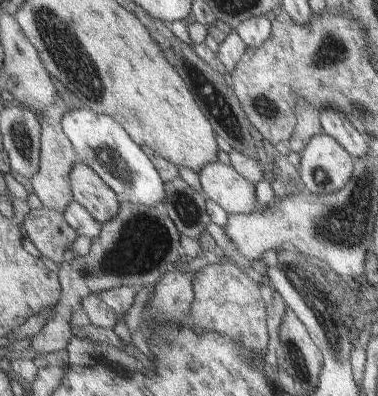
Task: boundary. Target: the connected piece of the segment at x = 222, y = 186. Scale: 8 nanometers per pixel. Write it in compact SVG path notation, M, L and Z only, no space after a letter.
M209 163L199 173L206 198L219 203L228 213L249 214L257 209L255 183L245 179L232 164Z

